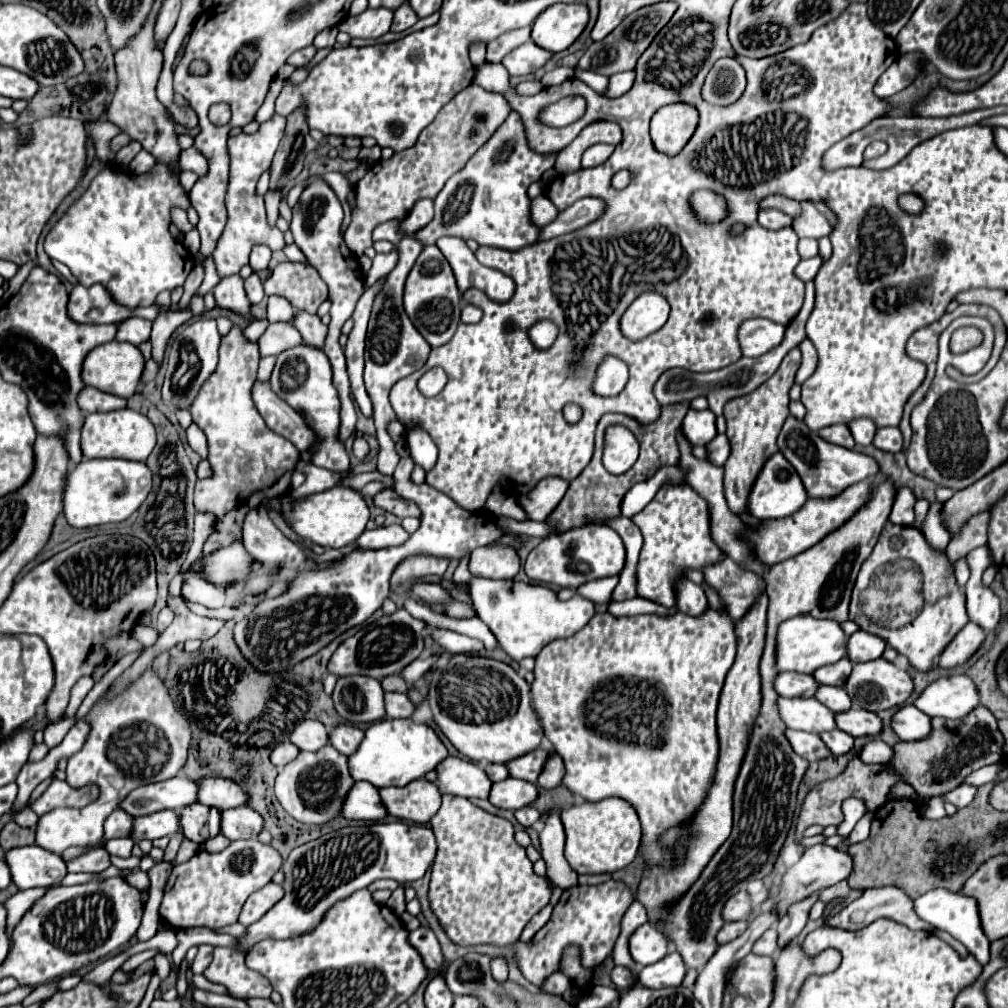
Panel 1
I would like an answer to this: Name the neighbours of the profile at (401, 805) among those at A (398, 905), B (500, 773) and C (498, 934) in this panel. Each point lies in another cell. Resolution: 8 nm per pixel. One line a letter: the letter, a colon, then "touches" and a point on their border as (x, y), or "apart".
A: apart
B: apart
C: touches (437, 811)

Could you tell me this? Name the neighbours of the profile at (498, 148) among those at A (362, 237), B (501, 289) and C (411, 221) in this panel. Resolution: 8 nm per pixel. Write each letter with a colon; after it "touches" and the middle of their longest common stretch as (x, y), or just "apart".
A: touches (472, 156)
B: touches (451, 234)
C: touches (430, 220)

